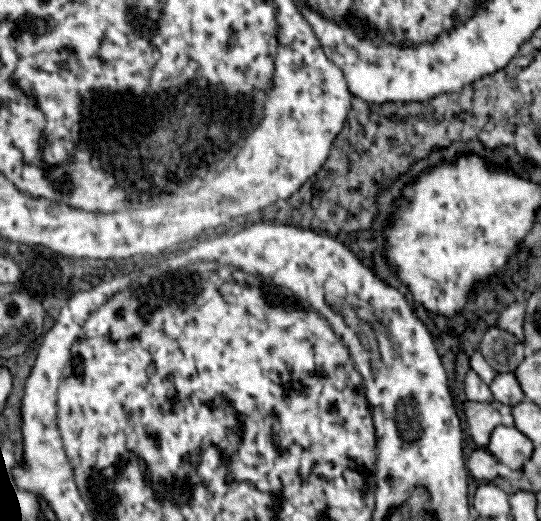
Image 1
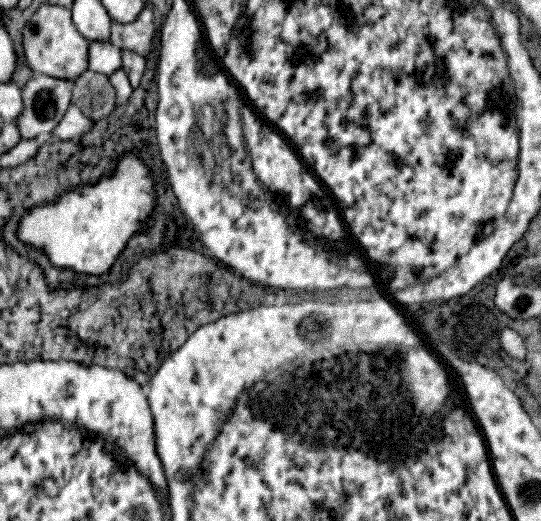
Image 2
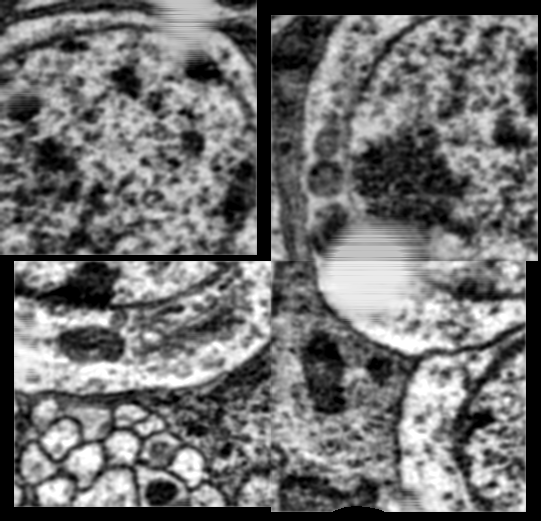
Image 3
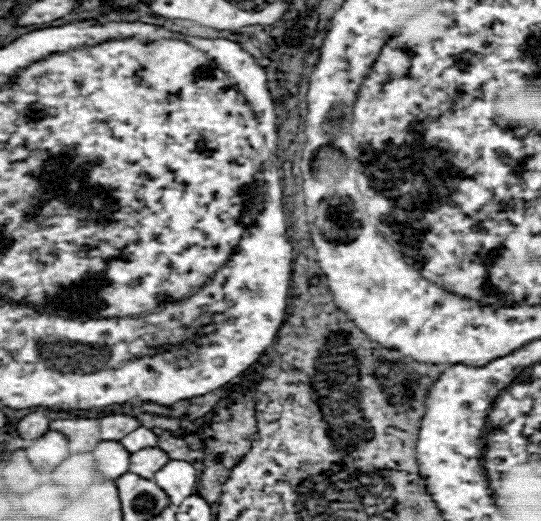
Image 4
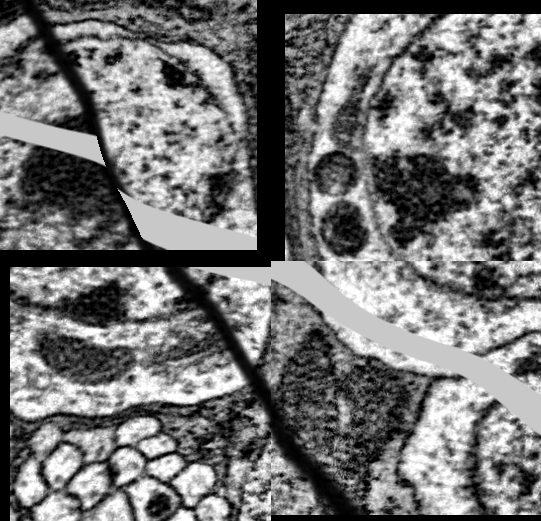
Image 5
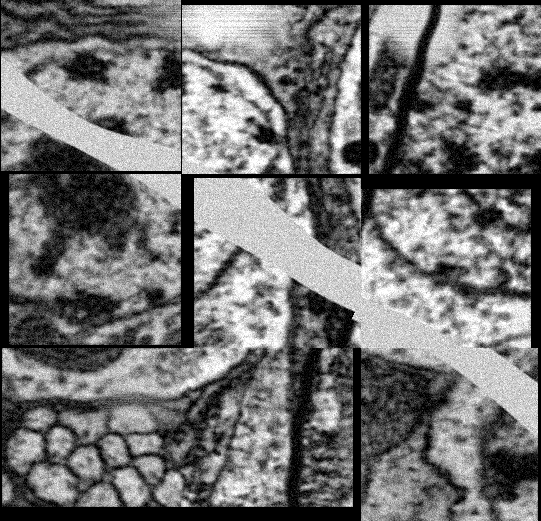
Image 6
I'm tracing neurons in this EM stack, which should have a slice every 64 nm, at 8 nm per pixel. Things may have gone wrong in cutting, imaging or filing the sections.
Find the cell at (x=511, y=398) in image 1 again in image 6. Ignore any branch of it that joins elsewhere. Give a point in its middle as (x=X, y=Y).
(x=113, y=447)

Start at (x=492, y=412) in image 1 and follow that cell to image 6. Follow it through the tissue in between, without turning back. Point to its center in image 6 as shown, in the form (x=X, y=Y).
(x=88, y=426)

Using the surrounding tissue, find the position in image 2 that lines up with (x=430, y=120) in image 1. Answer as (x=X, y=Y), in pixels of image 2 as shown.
(x=78, y=337)

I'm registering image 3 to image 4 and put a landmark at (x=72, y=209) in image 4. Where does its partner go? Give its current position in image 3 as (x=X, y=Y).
(x=58, y=203)

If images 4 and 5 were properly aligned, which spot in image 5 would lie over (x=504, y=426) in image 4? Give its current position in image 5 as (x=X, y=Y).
(x=487, y=442)

